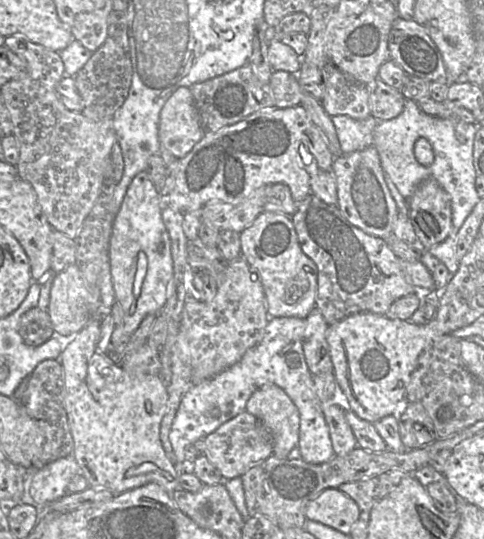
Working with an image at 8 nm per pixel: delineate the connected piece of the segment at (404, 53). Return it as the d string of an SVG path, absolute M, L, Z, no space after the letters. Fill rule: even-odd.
M399 17L394 22L389 35L388 47L390 59L398 64L406 75L416 76L431 82L447 83L446 67L440 50L427 29L414 19Z

